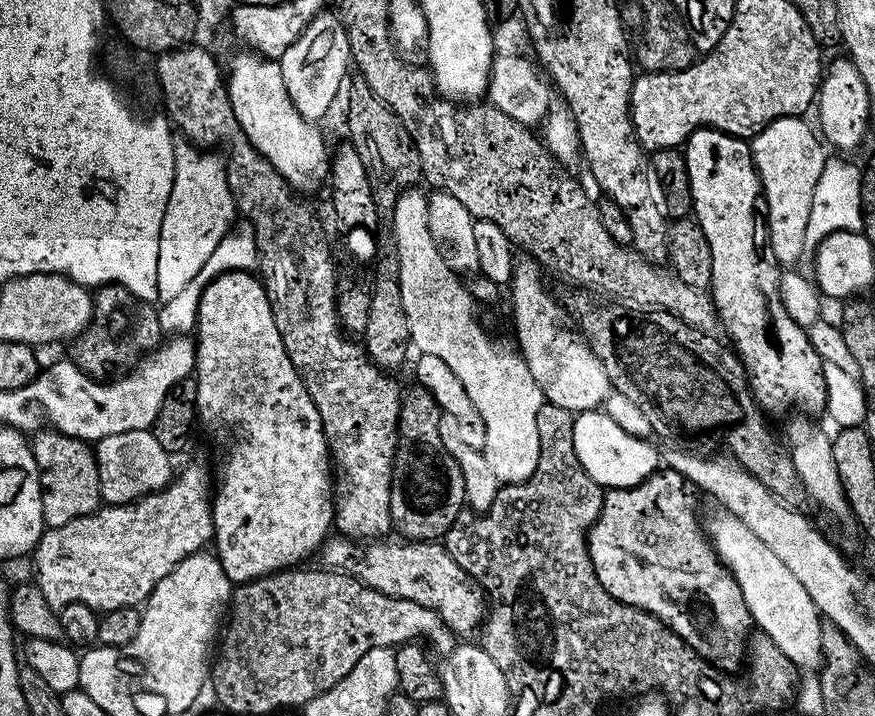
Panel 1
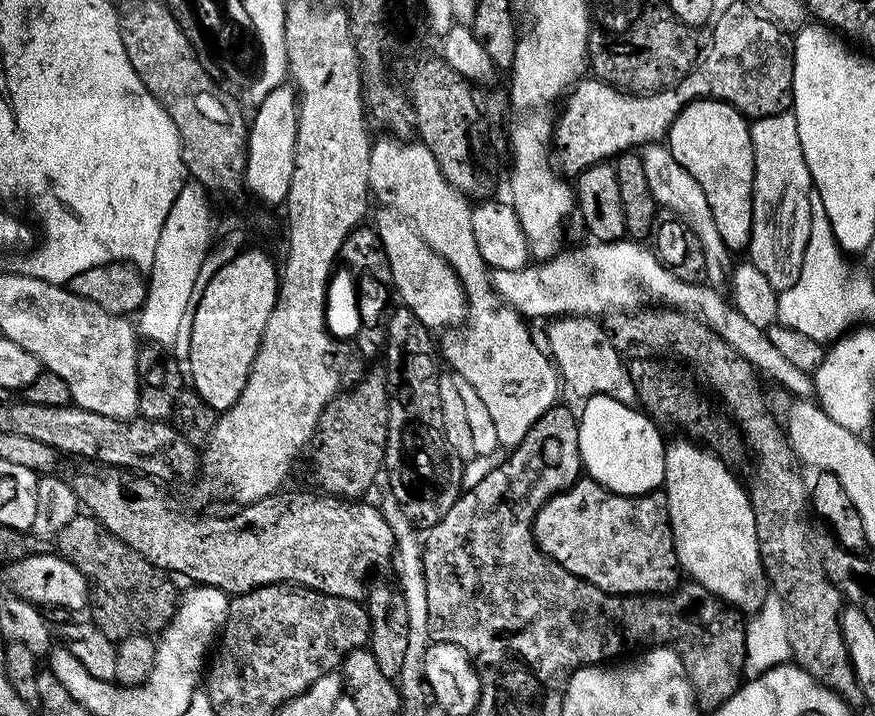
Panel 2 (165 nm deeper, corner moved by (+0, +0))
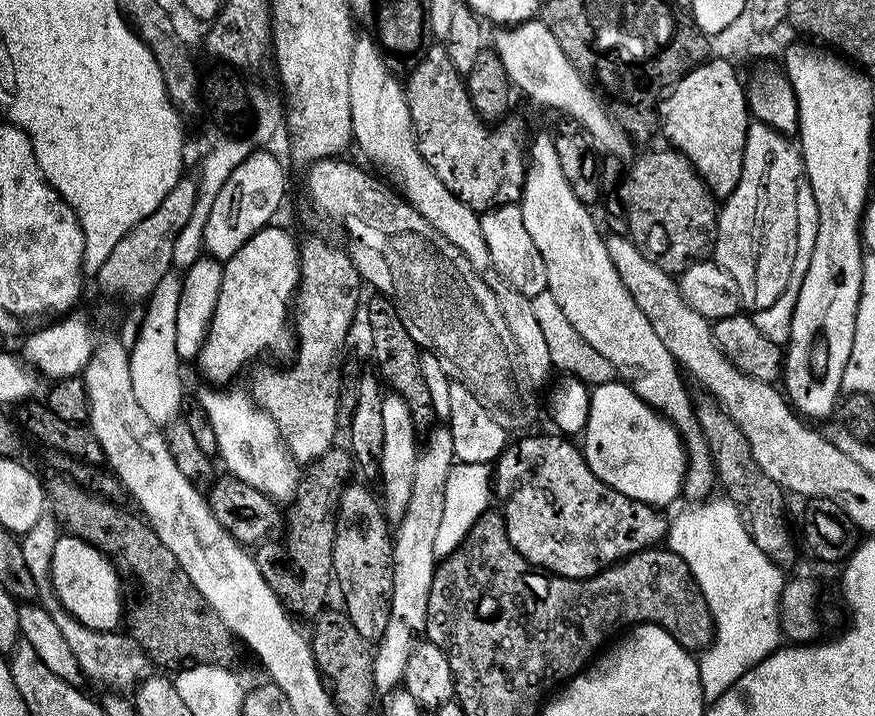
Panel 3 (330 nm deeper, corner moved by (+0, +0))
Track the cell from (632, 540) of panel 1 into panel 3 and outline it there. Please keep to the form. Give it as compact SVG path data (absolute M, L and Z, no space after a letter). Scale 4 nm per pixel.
M551 435L513 439L494 464L495 491L512 492L512 497L502 507L506 534L514 550L522 554L529 565L553 576L584 580L642 554L648 548L657 547L667 537L670 520L660 513L663 511L659 507L643 504L614 490L590 470L583 451L577 445L575 448L571 439Z

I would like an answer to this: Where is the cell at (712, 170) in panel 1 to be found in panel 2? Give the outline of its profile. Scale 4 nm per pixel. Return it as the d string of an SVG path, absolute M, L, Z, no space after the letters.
M695 100L674 118L666 137L670 154L702 186L706 202L714 214L714 223L729 252L743 253L752 233L752 183L754 182L754 146L749 117L725 100Z

